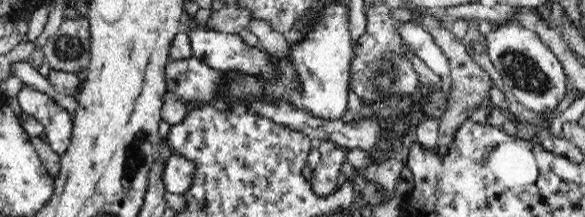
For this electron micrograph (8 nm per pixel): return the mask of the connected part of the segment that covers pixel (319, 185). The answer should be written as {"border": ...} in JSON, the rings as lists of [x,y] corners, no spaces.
{"border":[[[322,140],[317,147],[321,157],[320,165],[312,170],[314,177],[309,183],[315,195],[330,195],[337,191],[342,166],[346,162],[345,148],[329,140]]]}

